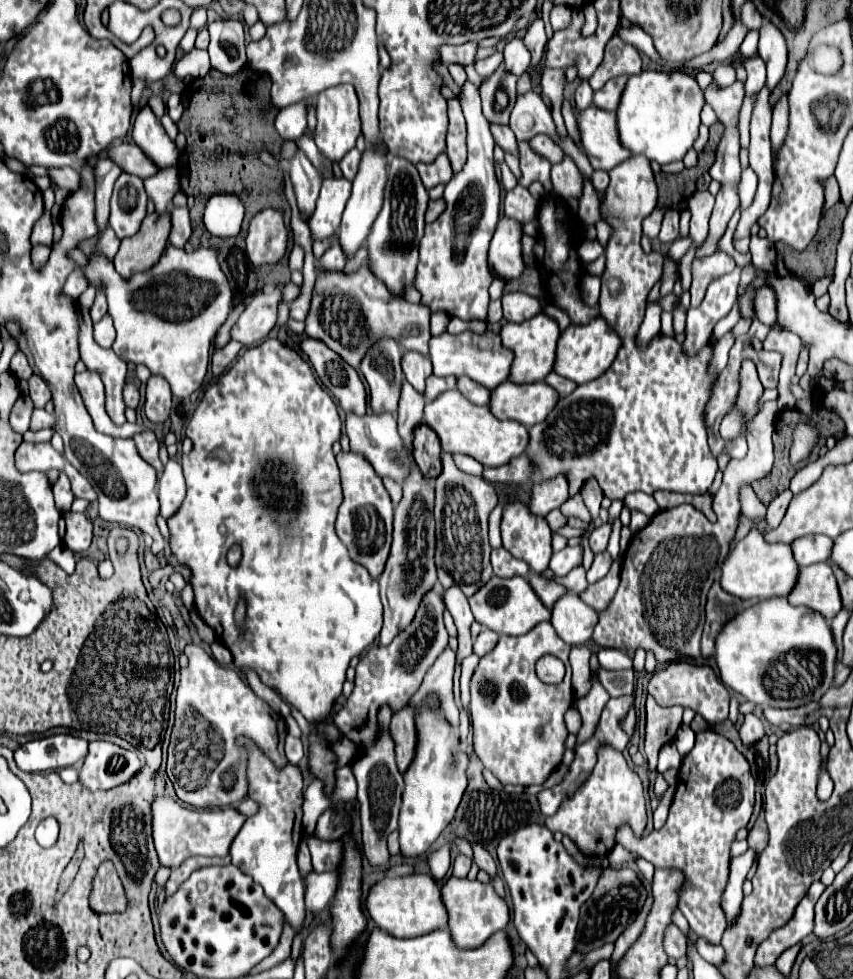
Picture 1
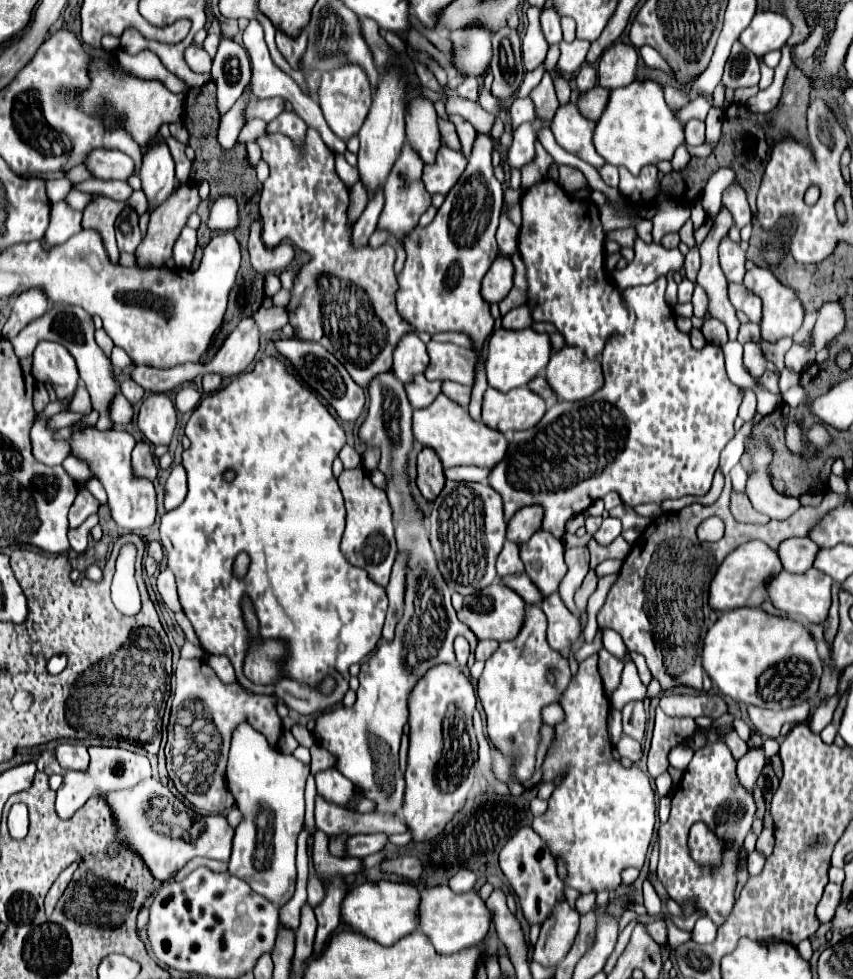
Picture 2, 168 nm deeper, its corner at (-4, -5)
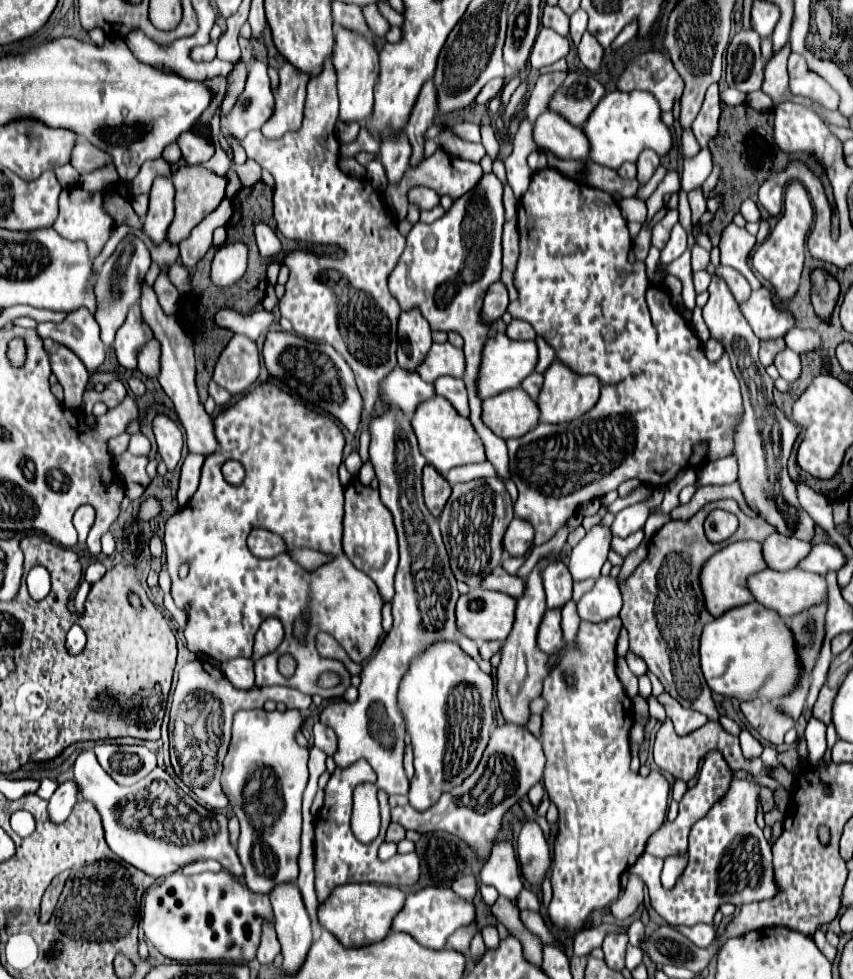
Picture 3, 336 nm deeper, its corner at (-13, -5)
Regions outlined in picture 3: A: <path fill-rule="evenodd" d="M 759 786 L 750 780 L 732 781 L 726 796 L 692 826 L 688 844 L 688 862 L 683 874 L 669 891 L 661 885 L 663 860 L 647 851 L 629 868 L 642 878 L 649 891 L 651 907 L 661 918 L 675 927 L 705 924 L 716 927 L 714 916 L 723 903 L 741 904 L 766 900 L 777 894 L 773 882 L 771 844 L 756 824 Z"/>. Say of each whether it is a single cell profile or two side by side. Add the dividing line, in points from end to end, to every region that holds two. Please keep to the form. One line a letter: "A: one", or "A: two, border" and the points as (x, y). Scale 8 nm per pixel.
A: one

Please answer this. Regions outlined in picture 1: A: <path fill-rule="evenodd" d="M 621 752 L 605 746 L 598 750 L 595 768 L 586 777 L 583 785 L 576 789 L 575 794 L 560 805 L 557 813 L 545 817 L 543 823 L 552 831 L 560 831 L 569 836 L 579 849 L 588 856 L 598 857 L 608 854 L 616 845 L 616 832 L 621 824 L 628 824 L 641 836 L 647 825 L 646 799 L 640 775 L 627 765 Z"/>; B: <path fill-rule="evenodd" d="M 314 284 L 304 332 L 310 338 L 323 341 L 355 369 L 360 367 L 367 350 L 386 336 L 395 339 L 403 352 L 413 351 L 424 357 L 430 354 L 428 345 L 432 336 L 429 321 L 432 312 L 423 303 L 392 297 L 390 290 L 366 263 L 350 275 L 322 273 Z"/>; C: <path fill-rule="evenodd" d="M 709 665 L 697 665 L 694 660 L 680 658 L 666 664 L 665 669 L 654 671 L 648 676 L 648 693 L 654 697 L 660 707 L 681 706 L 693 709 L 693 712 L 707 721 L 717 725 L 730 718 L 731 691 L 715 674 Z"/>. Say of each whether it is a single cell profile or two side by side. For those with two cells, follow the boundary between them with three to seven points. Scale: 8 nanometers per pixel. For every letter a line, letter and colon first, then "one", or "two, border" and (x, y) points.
A: one
B: one
C: one

